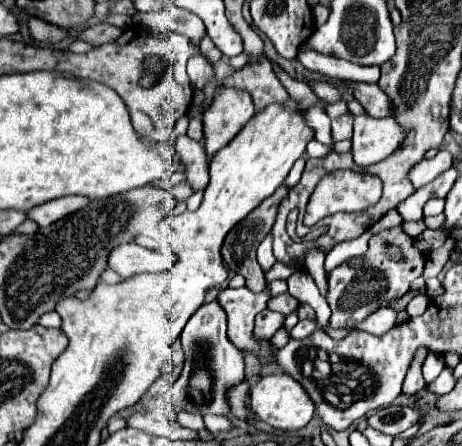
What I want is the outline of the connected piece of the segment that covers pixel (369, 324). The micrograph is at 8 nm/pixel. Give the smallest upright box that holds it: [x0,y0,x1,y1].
[357,307,397,335]

